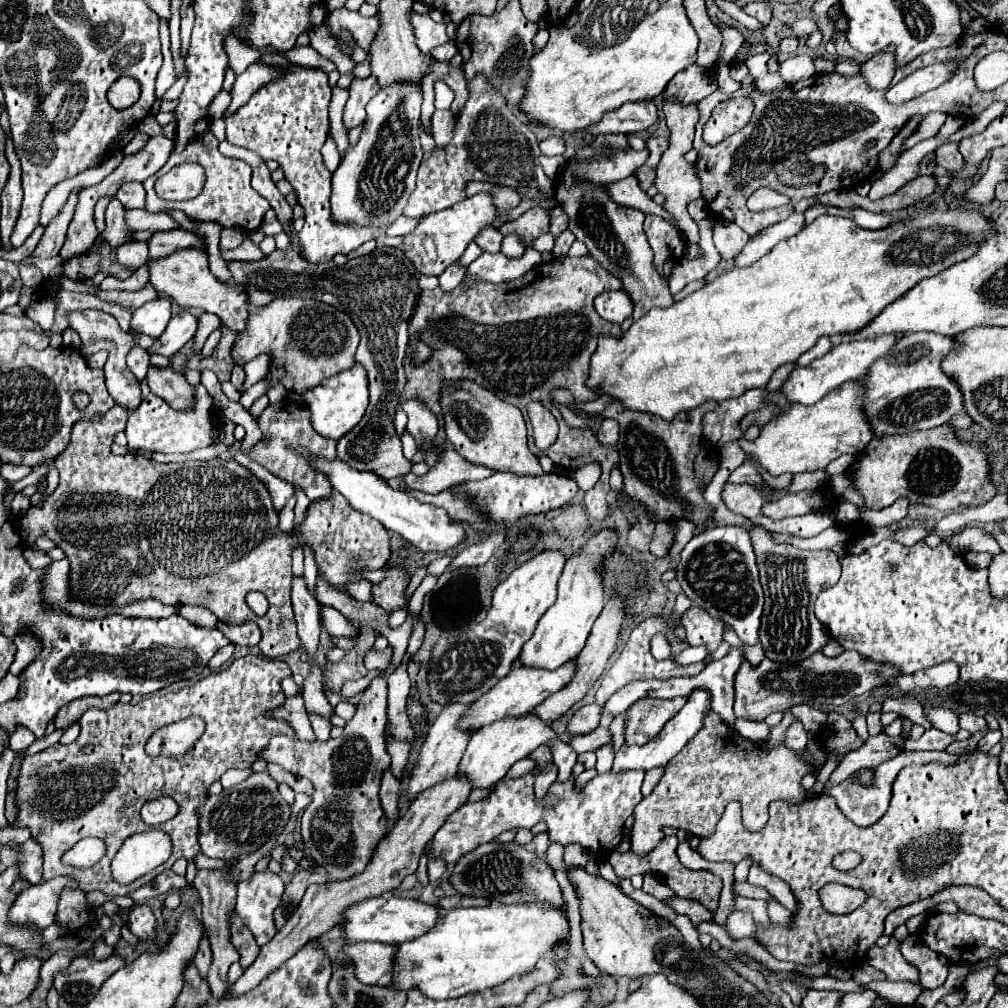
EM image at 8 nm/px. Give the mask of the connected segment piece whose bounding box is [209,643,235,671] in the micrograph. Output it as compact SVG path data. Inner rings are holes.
M229 643L227 647L219 649L219 651L211 657L211 661L209 661L209 669L213 669L213 671L215 671L215 669L219 669L221 665L225 665L225 663L229 661L229 657L233 655L233 649L235 649L235 647L233 647L231 643Z

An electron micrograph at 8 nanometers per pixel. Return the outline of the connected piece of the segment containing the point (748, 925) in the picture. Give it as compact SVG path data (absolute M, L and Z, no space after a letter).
M732 913L723 929L734 938L756 939L756 927L751 913Z

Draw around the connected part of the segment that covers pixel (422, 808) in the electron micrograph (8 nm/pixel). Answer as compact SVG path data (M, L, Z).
M455 773L451 779L441 781L439 785L433 785L433 787L421 791L411 801L407 813L389 831L387 839L383 839L377 845L371 863L367 865L367 869L361 875L351 877L351 879L345 879L345 881L329 881L329 883L323 883L323 885L309 885L307 891L305 891L305 895L303 895L303 899L301 899L301 903L291 913L291 917L287 919L287 923L283 925L283 929L279 929L277 935L267 945L261 947L261 953L255 959L255 963L249 965L245 969L245 973L227 989L227 993L223 995L223 999L233 999L233 997L241 997L241 995L249 993L267 975L271 975L285 961L289 961L307 941L321 937L333 925L337 925L343 919L343 913L351 905L355 905L359 901L365 901L365 899L371 899L371 897L379 897L379 895L395 889L403 881L405 875L415 873L419 855L423 853L423 849L427 847L427 843L433 839L433 835L437 833L437 829L447 821L447 817L467 801L469 791L471 791L471 781L467 777L459 777L459 773Z

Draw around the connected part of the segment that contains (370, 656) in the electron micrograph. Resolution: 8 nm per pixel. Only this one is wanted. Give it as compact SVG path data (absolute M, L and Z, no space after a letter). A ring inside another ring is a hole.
M389 645L387 649L383 651L369 651L365 655L365 667L371 671L371 669L379 669L379 671L385 671L389 665L391 665L391 657L393 657L393 647Z

